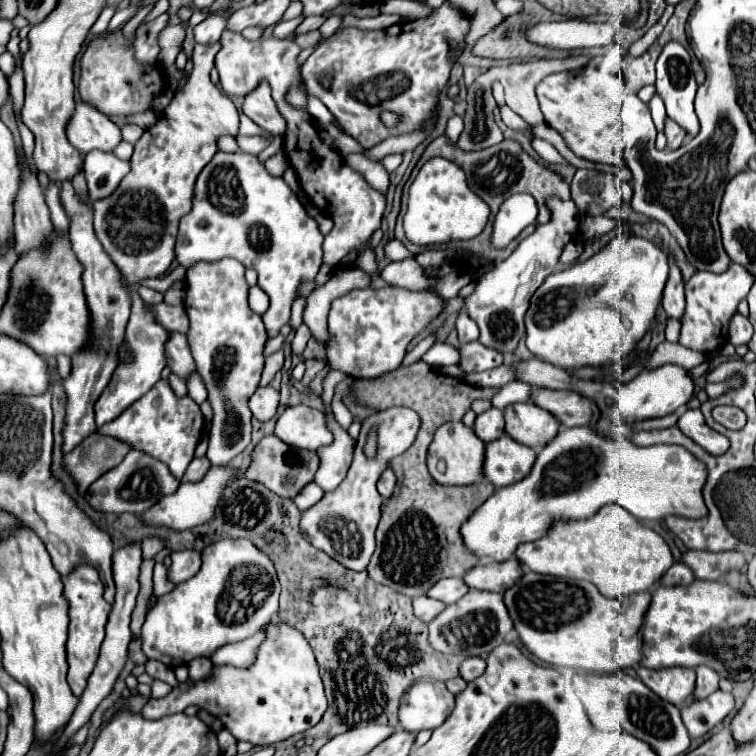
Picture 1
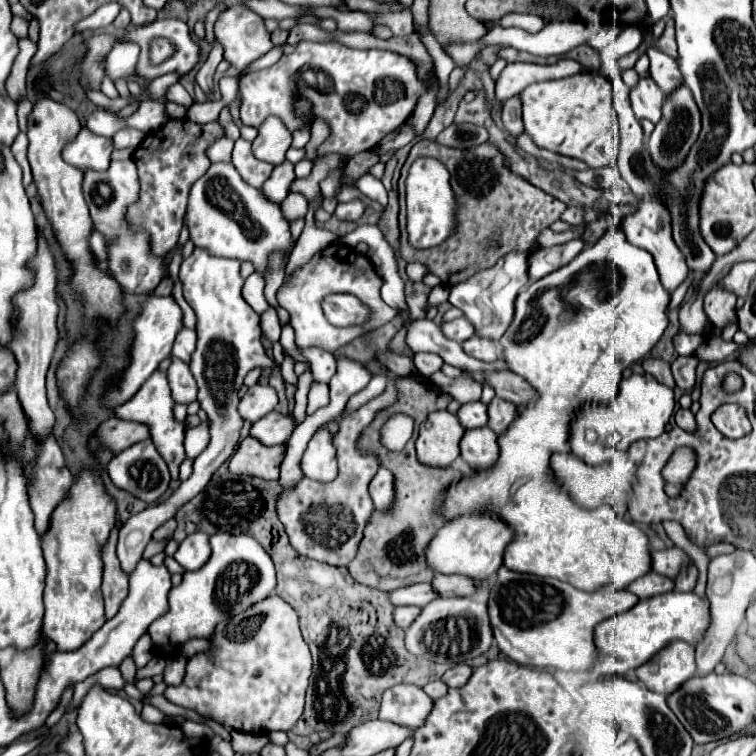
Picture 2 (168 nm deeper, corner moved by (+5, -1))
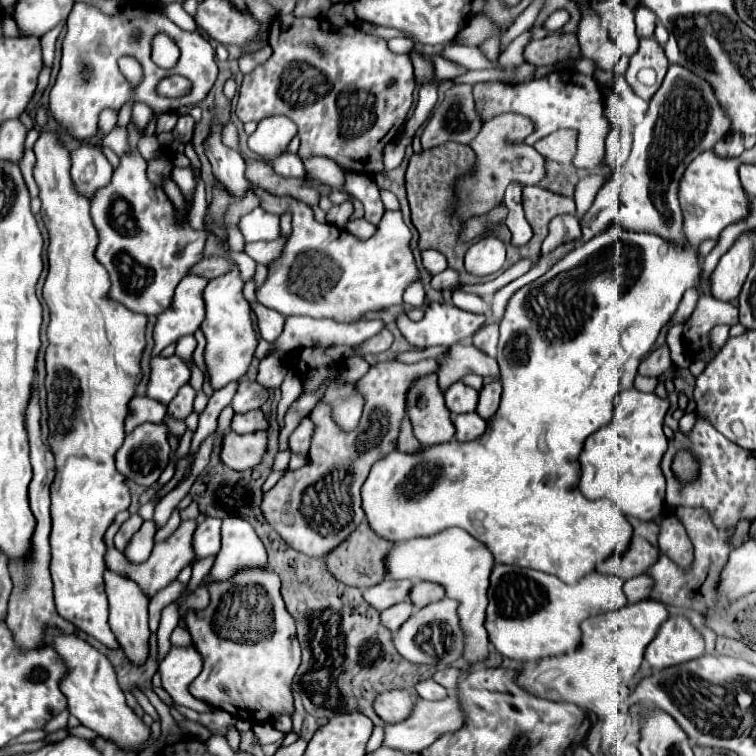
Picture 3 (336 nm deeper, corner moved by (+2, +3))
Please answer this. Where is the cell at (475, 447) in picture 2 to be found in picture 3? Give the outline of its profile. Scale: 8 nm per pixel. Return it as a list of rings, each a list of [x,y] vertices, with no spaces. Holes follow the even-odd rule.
[[[475,412],[457,414],[453,418],[453,424],[455,424],[455,438],[461,440],[461,442],[467,442],[467,440],[477,438],[487,428],[487,422],[481,416],[477,416]]]

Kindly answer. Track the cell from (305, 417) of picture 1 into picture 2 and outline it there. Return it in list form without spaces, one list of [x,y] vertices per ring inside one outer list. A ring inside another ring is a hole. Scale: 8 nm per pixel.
[[[270,412],[262,420],[254,422],[250,428],[250,434],[256,436],[266,446],[286,444],[296,430],[296,422],[292,416],[284,416],[280,412]]]

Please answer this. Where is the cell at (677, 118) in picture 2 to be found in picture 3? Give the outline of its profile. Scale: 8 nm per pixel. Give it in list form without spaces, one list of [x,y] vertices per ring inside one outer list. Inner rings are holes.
[[[671,64],[661,88],[649,100],[645,118],[633,128],[631,152],[621,168],[625,178],[621,184],[621,210],[617,222],[625,230],[651,230],[665,240],[683,244],[677,182],[685,166],[697,154],[711,150],[729,130],[729,114],[719,104],[711,84],[685,66]]]

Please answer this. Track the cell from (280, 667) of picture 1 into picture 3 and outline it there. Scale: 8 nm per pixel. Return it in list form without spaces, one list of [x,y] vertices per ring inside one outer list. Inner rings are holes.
[[[241,568],[229,580],[207,584],[211,596],[209,606],[197,612],[189,610],[185,614],[185,624],[193,638],[193,646],[203,656],[203,670],[189,686],[189,692],[195,698],[213,704],[215,708],[221,708],[241,720],[247,720],[249,712],[249,722],[267,722],[277,712],[293,714],[291,682],[301,664],[301,648],[295,638],[295,620],[285,610],[279,588],[279,576],[265,568]]]

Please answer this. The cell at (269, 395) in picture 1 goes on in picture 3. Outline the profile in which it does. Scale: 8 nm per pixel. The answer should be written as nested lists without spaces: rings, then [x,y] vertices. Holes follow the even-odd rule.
[[[239,380],[237,392],[231,400],[231,406],[235,412],[249,412],[249,410],[257,410],[267,402],[267,390],[257,384],[257,382],[249,382],[249,380]]]

